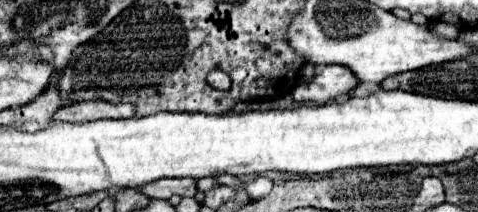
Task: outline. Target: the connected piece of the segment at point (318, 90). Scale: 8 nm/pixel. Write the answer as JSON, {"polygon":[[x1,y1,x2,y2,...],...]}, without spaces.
{"polygon":[[329,64,329,66,323,66,323,70,313,78,313,82,297,84,291,96,297,102,315,100,325,104,339,94,349,94,359,84,361,84,359,78,355,78,355,74,349,72,349,68,341,64]]}

